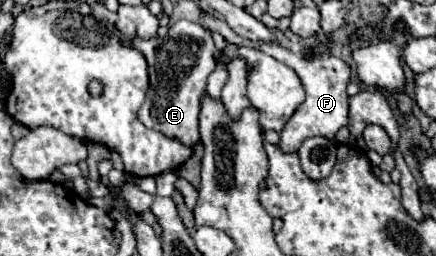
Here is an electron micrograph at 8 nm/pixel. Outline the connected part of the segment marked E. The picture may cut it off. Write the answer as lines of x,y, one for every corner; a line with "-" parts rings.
174,23
168,31
168,37
160,39
152,37
148,41
144,39
134,39
132,43
146,59
148,63
148,77
150,77
150,89
146,93
146,101
138,113
138,119
152,131
162,133
168,139
176,139
186,147
196,147
198,145
198,111
200,111
200,99
202,93
206,89
206,79
210,75
210,71
216,67
216,45
210,37
210,33
196,23

